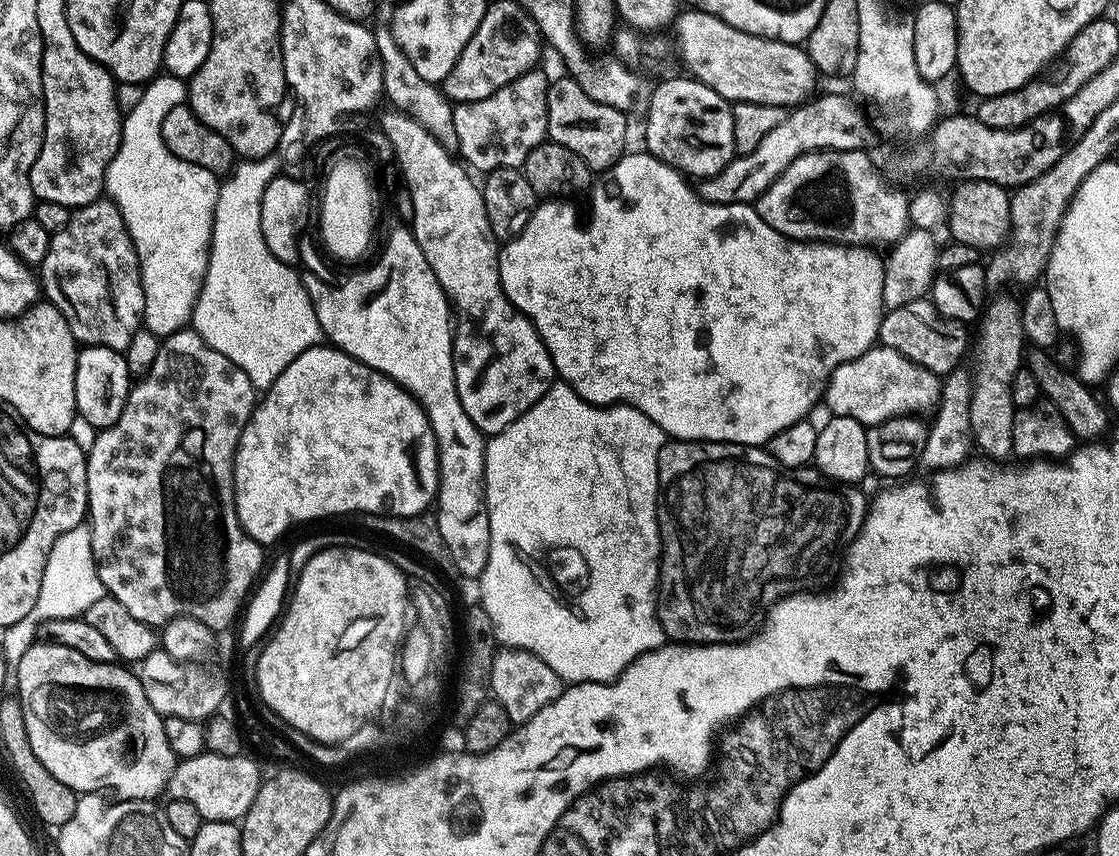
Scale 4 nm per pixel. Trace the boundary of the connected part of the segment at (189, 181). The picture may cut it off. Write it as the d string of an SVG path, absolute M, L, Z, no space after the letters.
M160 74L149 80L138 106L123 117L120 145L104 176L107 199L111 200L122 214L140 263L140 281L144 291L143 327L161 338L189 327L192 308L196 305L208 269L214 210L221 185L217 173L178 158L168 149L162 138L162 118L166 118L166 114L170 114L174 106L185 103L187 98L188 90L181 77Z

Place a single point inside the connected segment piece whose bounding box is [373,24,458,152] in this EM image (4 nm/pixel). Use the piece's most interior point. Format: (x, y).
(410, 93)

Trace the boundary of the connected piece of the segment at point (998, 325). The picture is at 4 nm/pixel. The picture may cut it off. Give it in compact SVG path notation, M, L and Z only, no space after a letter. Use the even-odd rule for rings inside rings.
M996 300L983 311L980 326L980 342L975 343L976 368L972 381L970 398L970 426L972 438L977 449L985 452L985 457L996 462L1004 462L1013 455L1014 418L1017 406L1011 398L1011 386L1015 374L1022 368L1026 355L1026 339L1023 332L1021 305L1012 300ZM1025 346L1025 348L1024 348ZM988 455L988 456L987 456ZM996 459L996 460L995 460Z

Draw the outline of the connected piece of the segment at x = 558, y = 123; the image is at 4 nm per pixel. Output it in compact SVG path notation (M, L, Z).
M553 79L548 86L546 94L547 139L553 144L566 146L566 150L574 150L574 154L578 154L578 158L582 158L582 162L586 162L588 168L607 170L625 155L624 143L628 140L629 117L614 106L603 105L602 102L590 98L574 79L565 79Z

